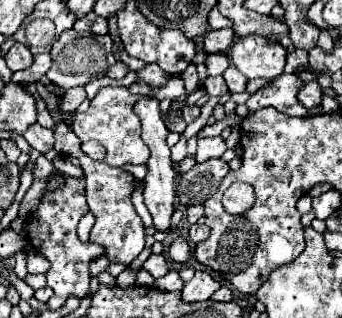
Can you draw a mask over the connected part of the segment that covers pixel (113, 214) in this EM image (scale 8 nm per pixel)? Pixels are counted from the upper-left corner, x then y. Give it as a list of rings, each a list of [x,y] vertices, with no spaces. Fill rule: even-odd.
[[[36,82],[36,87],[45,102],[51,116],[56,121],[55,151],[59,151],[60,155],[73,155],[79,159],[81,167],[83,167],[86,181],[86,198],[89,211],[95,215],[95,225],[91,229],[91,237],[89,241],[105,247],[107,251],[107,259],[109,263],[121,263],[125,267],[129,267],[133,263],[133,259],[137,259],[137,255],[145,249],[145,227],[141,217],[135,213],[133,203],[131,203],[131,193],[133,193],[133,183],[135,177],[123,169],[117,167],[109,167],[101,161],[93,161],[83,149],[81,149],[81,139],[73,133],[73,129],[59,119],[56,97],[49,93],[43,83]]]

